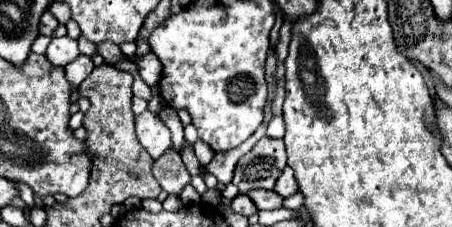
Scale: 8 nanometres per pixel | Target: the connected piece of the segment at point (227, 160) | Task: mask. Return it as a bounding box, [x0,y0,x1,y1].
[205,123,267,183]

